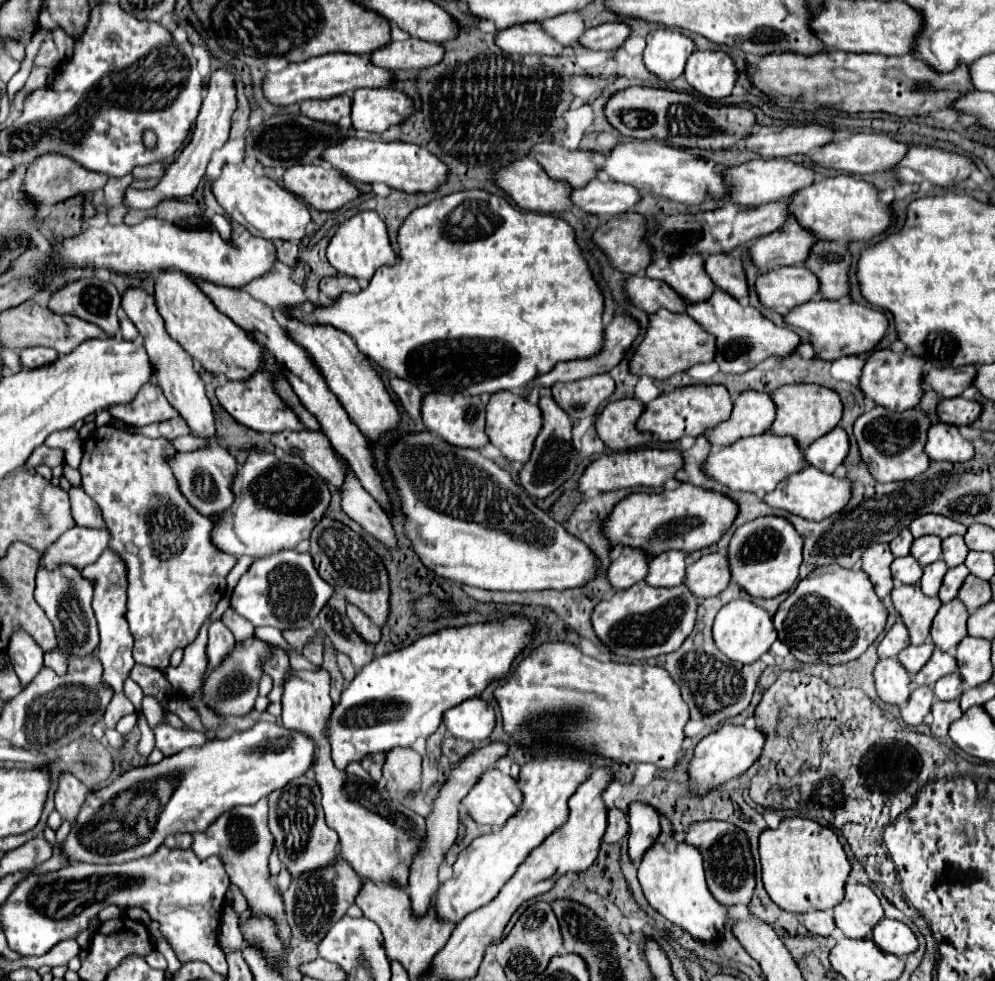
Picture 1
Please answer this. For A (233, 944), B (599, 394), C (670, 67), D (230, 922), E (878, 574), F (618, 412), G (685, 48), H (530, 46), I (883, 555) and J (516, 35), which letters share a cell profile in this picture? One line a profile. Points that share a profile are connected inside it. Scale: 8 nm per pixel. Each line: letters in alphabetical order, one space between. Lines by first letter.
A D
B
C G
E I
F
H J

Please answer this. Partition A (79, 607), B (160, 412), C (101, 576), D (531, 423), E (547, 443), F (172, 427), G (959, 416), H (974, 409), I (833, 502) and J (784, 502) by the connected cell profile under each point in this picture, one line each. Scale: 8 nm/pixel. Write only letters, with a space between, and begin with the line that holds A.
A
B
C
D
E
F
G H
I J

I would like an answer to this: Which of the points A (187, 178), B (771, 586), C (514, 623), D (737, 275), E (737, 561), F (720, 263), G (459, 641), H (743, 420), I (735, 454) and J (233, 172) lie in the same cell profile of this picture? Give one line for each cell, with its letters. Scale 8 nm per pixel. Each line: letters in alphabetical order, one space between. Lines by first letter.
A
B E
C G
D F
H
I
J

